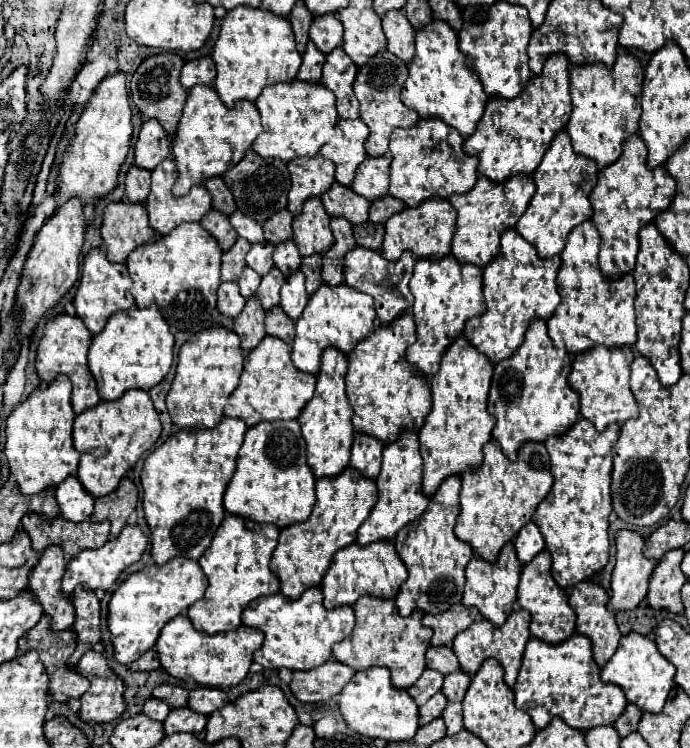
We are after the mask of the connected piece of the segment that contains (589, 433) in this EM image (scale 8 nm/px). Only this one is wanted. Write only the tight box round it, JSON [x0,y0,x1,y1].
[533,417,619,589]

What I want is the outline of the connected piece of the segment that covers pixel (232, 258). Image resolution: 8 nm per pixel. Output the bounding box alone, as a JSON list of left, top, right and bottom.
[221,237,251,281]

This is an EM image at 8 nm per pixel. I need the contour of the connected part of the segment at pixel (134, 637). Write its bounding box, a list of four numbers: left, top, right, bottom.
[109,557,207,665]

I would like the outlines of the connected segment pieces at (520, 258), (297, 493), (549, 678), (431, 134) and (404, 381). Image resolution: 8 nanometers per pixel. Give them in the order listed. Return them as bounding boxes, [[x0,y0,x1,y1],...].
[[465,229,561,363],[223,419,315,527],[513,633,627,729],[389,117,479,207],[347,311,431,443]]

